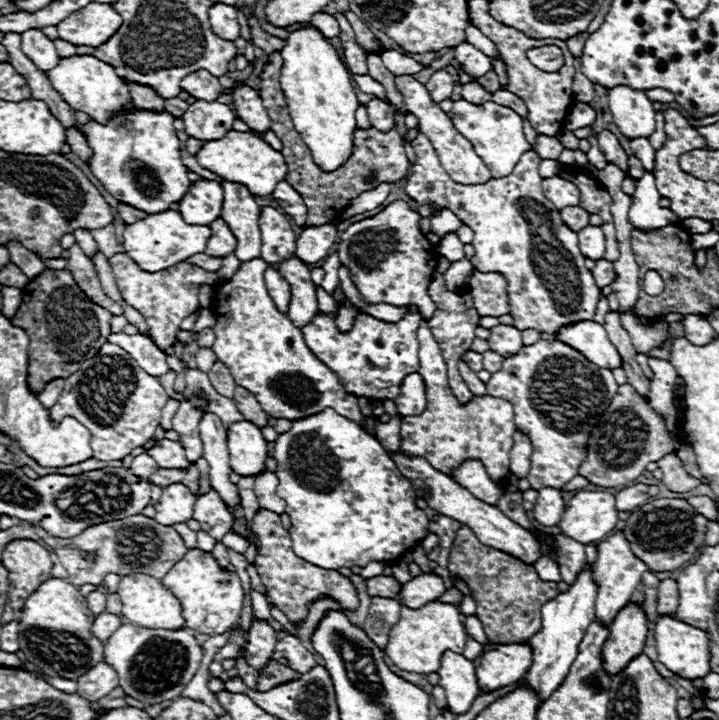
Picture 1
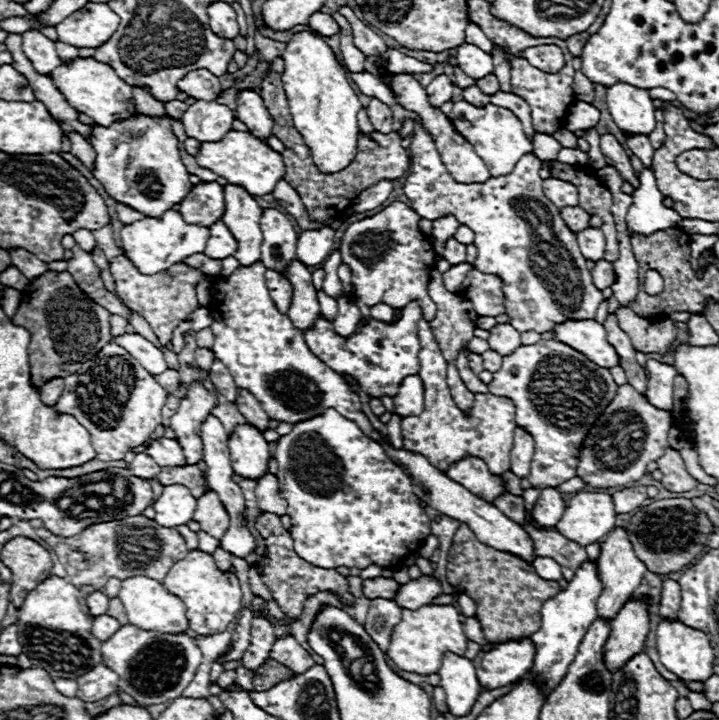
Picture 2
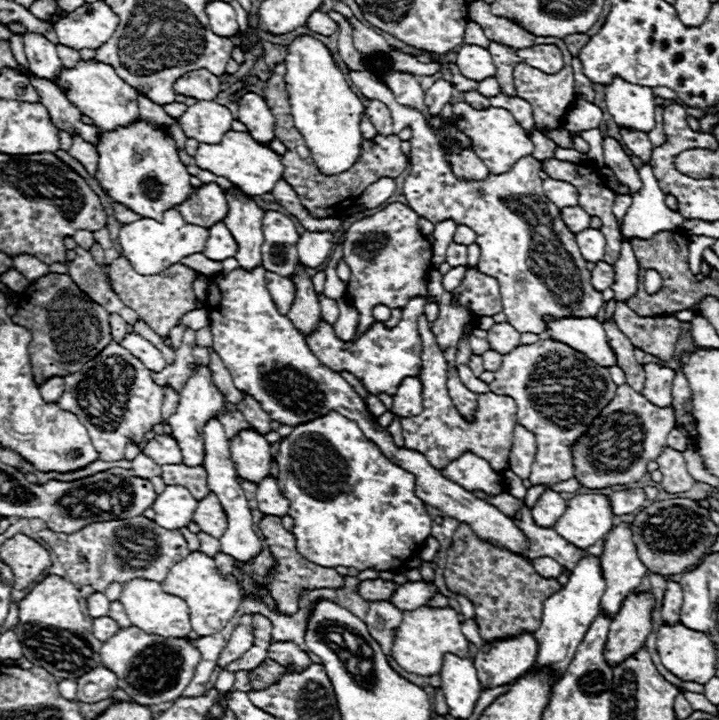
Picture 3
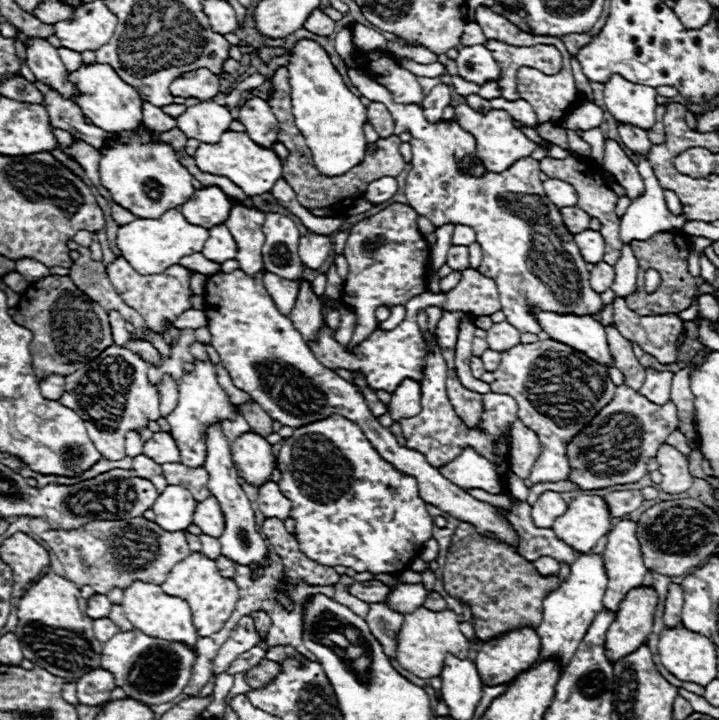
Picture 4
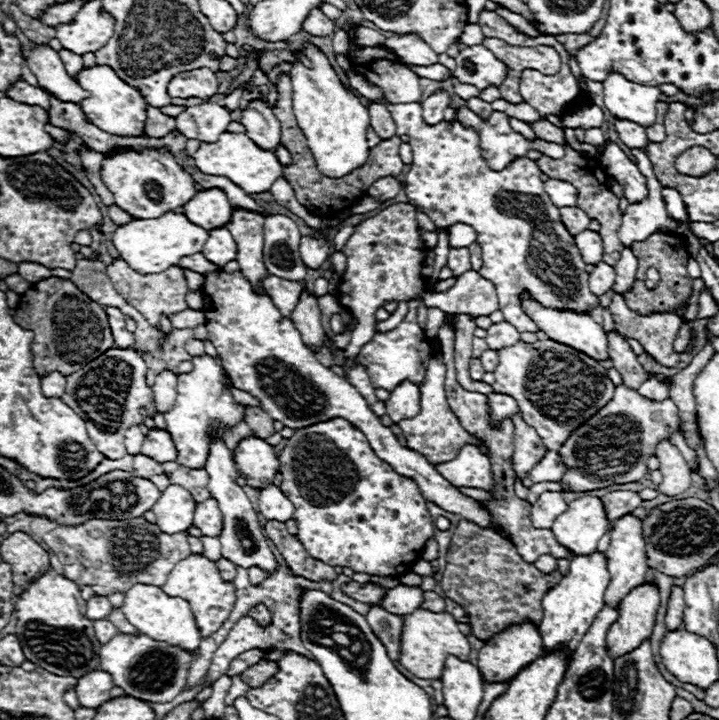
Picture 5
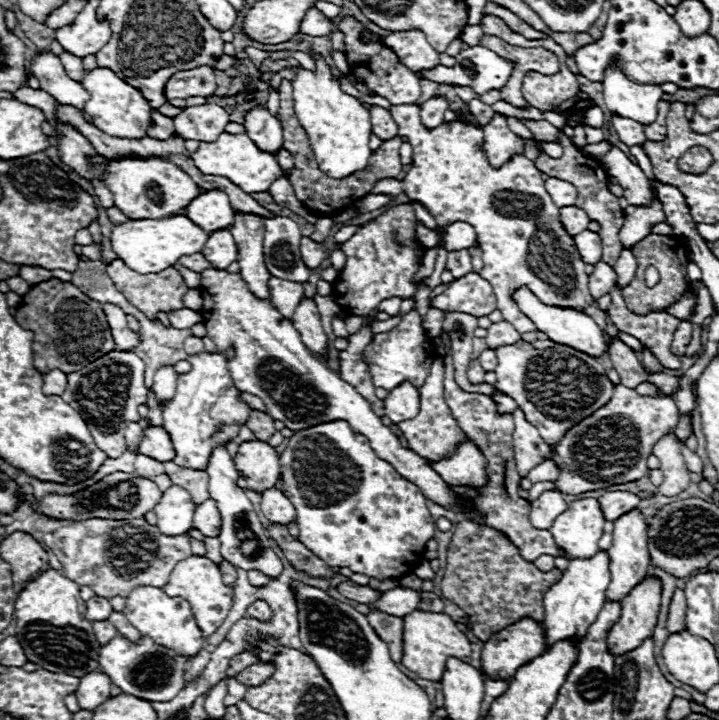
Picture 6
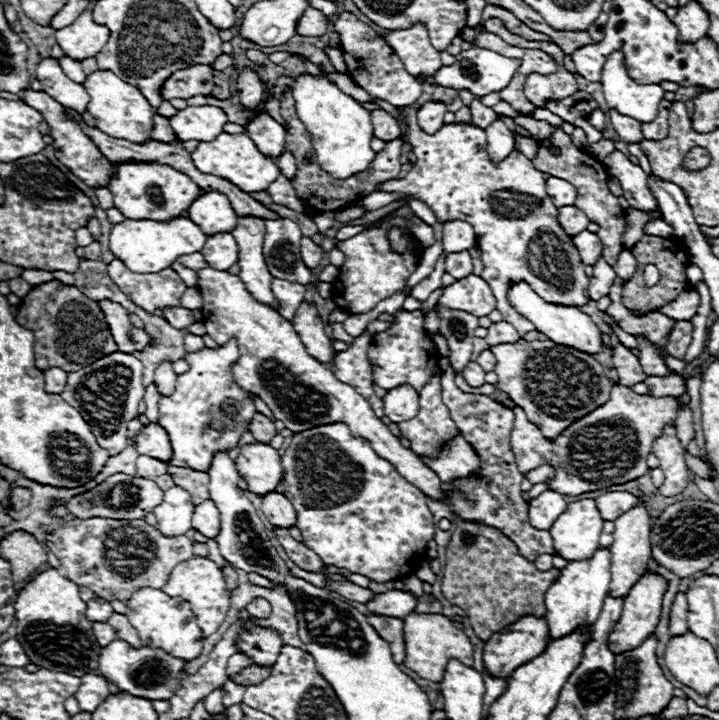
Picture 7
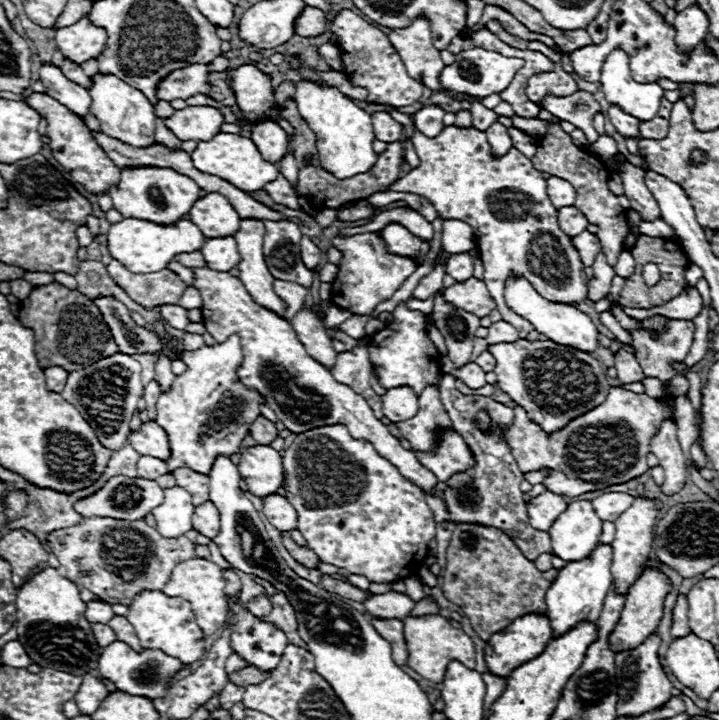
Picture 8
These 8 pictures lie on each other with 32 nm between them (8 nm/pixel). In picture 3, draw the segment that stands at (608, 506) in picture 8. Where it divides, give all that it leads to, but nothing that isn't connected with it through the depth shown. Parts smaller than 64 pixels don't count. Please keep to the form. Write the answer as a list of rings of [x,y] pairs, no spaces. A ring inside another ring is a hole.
[[[630,488],[630,490],[620,490],[620,492],[610,494],[610,502],[616,516],[636,512],[638,508],[642,508],[644,500],[646,500],[644,488]]]

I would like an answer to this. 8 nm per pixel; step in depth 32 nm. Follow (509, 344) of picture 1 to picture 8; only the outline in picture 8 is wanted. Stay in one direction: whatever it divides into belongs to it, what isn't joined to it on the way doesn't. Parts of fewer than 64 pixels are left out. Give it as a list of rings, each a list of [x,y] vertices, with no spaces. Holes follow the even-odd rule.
[[[500,320],[500,322],[494,322],[494,324],[488,328],[486,342],[488,342],[488,344],[500,344],[500,342],[514,342],[514,340],[518,340],[518,338],[520,338],[520,336],[518,336],[518,330],[516,330],[512,324]]]

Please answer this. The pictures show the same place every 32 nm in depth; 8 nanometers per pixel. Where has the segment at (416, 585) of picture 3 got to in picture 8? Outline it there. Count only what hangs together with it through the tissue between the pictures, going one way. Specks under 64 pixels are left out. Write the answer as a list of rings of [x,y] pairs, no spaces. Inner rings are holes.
[[[390,590],[386,594],[370,596],[370,600],[364,602],[364,608],[368,616],[398,616],[398,620],[402,620],[412,612],[414,604],[416,602],[410,596]]]

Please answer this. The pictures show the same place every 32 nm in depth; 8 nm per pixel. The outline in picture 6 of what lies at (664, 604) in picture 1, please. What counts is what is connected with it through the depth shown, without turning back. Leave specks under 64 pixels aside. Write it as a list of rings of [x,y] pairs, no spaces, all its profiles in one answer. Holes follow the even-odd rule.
[[[676,588],[674,590],[674,596],[670,600],[670,610],[668,610],[668,630],[670,632],[678,632],[678,630],[684,630],[686,624],[684,624],[684,616],[686,616],[686,598],[684,598],[684,590]]]

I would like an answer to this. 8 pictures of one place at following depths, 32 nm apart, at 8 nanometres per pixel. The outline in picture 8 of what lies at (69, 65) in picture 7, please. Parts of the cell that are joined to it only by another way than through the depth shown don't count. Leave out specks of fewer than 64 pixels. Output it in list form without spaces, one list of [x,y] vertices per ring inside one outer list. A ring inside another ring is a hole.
[[[64,60],[64,64],[62,64],[62,72],[64,72],[64,76],[66,76],[66,78],[74,80],[76,84],[82,84],[84,88],[90,84],[90,78],[82,72],[82,68],[80,68],[78,64],[70,62],[70,60]]]

